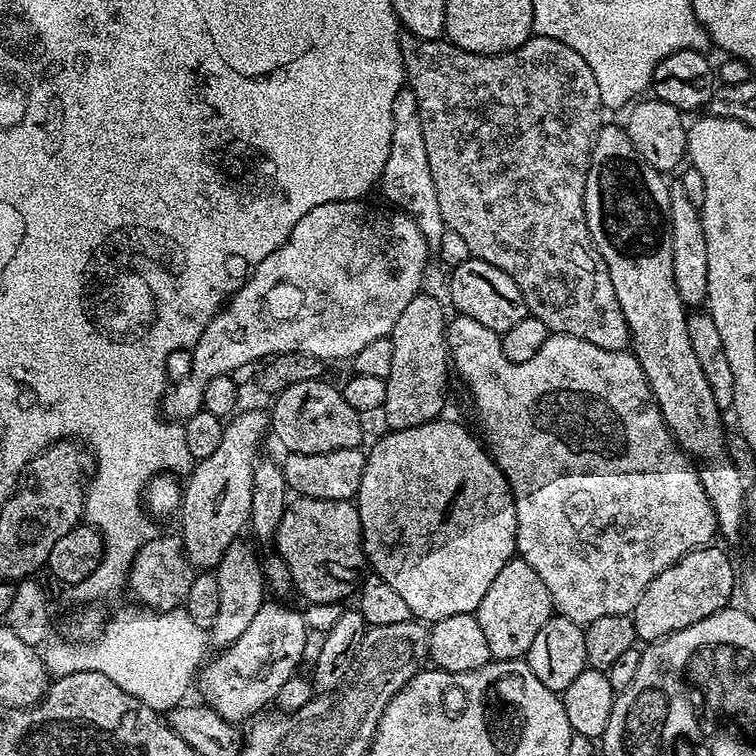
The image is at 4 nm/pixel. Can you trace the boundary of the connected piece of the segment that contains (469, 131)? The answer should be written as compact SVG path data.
M401 31L400 57L404 63L404 79L407 87L412 89L416 99L416 113L422 122L422 138L426 142L426 158L430 162L430 178L434 178L434 190L438 190L438 210L442 210L445 229L452 232L468 247L469 257L490 262L490 266L498 266L502 274L510 274L522 290L522 298L526 302L529 313L546 322L549 333L561 336L582 338L594 346L602 346L602 350L622 352L629 347L630 337L628 323L622 314L622 306L618 302L618 294L614 294L614 282L610 282L610 270L606 270L606 262L602 254L598 254L598 246L588 229L586 210L584 209L584 191L586 190L586 174L592 153L592 143L596 132L602 126L600 112L602 105L598 94L598 82L594 78L594 70L586 66L586 58L578 54L578 50L570 50L562 42L554 38L531 35L527 42L509 52L499 52L493 56L483 56L467 52L457 44L420 40L410 32Z

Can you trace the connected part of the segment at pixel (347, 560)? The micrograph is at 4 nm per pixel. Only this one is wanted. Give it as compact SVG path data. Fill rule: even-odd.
M347 500L293 501L285 507L274 544L280 547L278 555L290 566L295 591L301 592L308 604L344 602L351 592L353 595L357 591L366 568L360 509Z

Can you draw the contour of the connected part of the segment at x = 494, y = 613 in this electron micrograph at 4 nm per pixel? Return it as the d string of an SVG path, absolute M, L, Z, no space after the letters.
M514 558L506 562L498 578L490 582L490 590L486 590L486 598L482 598L474 615L490 645L492 660L519 660L527 657L534 638L538 638L538 630L546 626L546 622L554 615L554 609L550 590L546 590L546 582L534 574L534 566Z

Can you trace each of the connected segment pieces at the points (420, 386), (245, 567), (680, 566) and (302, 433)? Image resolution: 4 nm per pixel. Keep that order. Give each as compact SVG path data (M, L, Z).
M421 290L406 310L398 314L390 339L394 348L394 358L390 374L386 380L386 402L382 417L392 430L406 430L422 426L437 419L444 408L444 395L448 392L448 372L450 376L450 357L446 335L446 315L440 305L441 297L427 290Z
M235 542L222 554L220 564L214 571L222 599L218 601L218 614L210 621L210 644L213 649L223 650L242 636L246 626L254 622L254 614L258 614L258 610L266 602L264 570L250 545Z
M705 546L687 552L681 560L674 562L638 598L638 606L631 612L636 639L640 642L655 642L672 636L710 614L721 612L733 603L732 591L738 588L738 572L732 569L732 560L717 546Z
M321 378L312 381L297 382L286 386L271 402L270 407L270 432L278 443L284 447L285 453L297 452L298 454L326 454L330 450L350 450L360 448L364 440L364 424L362 414L346 402L343 391L332 384L327 384L327 379Z

